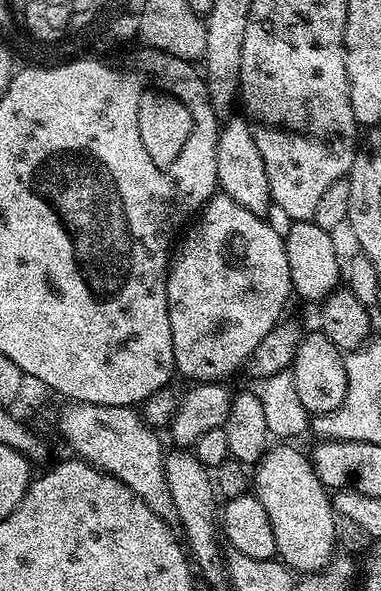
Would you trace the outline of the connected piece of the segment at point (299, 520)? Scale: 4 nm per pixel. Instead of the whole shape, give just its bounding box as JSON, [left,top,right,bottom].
[250,444,338,575]

